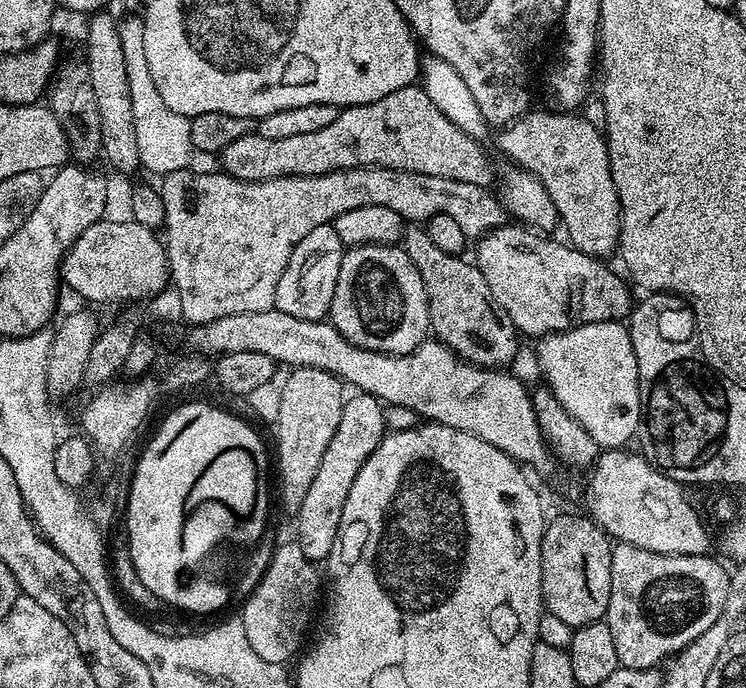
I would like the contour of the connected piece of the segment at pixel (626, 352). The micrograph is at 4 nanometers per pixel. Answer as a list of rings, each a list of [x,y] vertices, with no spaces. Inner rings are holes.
[[[619,320],[590,322],[565,332],[551,332],[543,337],[536,348],[536,360],[540,363],[543,383],[566,406],[566,414],[574,418],[598,442],[602,450],[620,450],[628,439],[635,437],[642,427],[642,405],[638,382],[638,358],[634,358],[634,346],[630,342],[627,327]]]

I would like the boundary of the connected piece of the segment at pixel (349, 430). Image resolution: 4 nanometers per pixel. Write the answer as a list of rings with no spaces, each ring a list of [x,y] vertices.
[[[357,391],[352,395],[345,399],[338,428],[322,455],[318,474],[314,475],[314,482],[311,483],[310,490],[306,491],[301,508],[294,514],[295,539],[302,554],[306,554],[306,558],[313,562],[327,561],[334,550],[334,538],[338,538],[338,526],[342,522],[342,506],[346,506],[346,494],[350,494],[350,486],[354,486],[354,478],[358,478],[358,470],[362,470],[366,458],[370,458],[370,454],[378,450],[386,435],[383,420],[385,405],[368,392]]]

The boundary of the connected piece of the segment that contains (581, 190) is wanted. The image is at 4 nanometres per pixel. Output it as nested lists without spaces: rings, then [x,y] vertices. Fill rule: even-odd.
[[[529,110],[522,116],[516,117],[510,124],[503,125],[499,129],[500,132],[500,148],[506,155],[512,159],[511,163],[517,168],[523,168],[524,171],[536,176],[542,182],[542,186],[546,190],[546,194],[550,194],[550,202],[554,202],[556,214],[559,223],[564,224],[564,232],[567,243],[571,247],[577,248],[582,254],[587,256],[595,256],[597,258],[608,258],[608,255],[617,251],[620,242],[620,203],[618,202],[618,190],[614,190],[614,178],[610,174],[610,166],[608,165],[608,142],[603,131],[590,126],[583,114],[565,114],[563,111],[555,110],[556,112],[535,112]]]

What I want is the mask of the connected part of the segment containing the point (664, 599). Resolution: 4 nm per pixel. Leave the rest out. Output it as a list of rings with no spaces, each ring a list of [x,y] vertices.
[[[619,542],[613,543],[612,561],[610,562],[610,602],[608,603],[608,615],[606,623],[610,626],[610,634],[614,634],[614,650],[618,650],[618,662],[621,668],[633,668],[634,670],[642,670],[643,668],[655,668],[663,665],[663,660],[675,657],[690,642],[694,642],[694,638],[698,638],[698,634],[710,630],[710,626],[714,626],[714,622],[718,618],[718,614],[722,614],[722,606],[726,606],[726,594],[728,593],[729,569],[723,568],[716,560],[711,560],[711,555],[702,556],[675,556],[674,554],[658,554],[650,550],[642,550],[642,546],[630,546]]]

